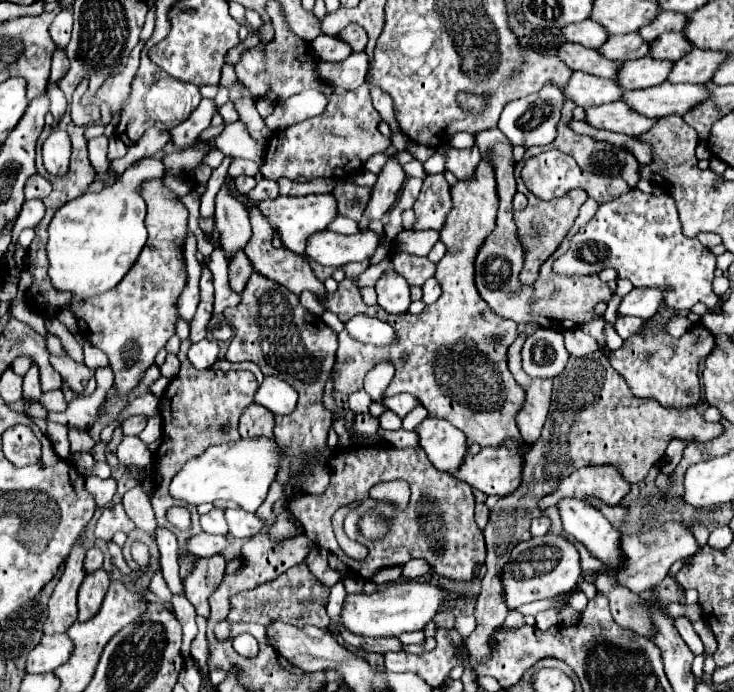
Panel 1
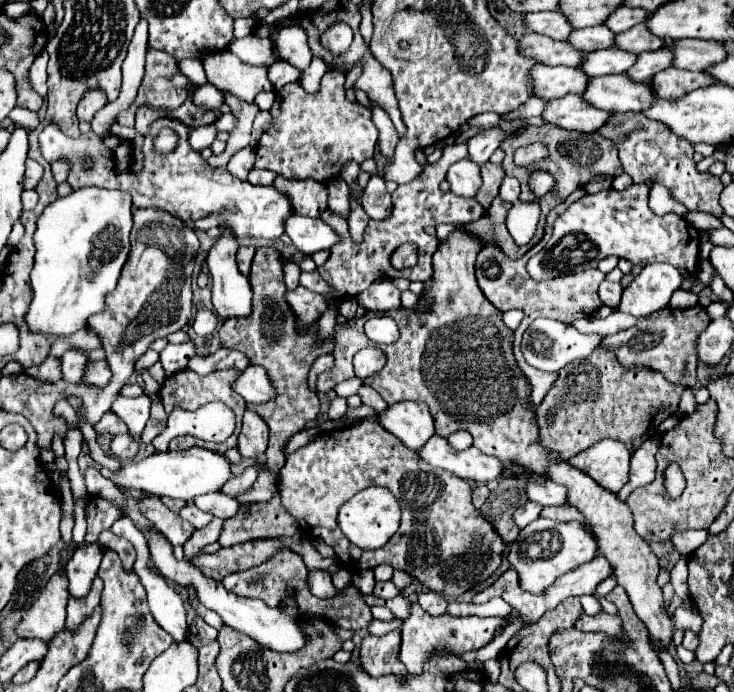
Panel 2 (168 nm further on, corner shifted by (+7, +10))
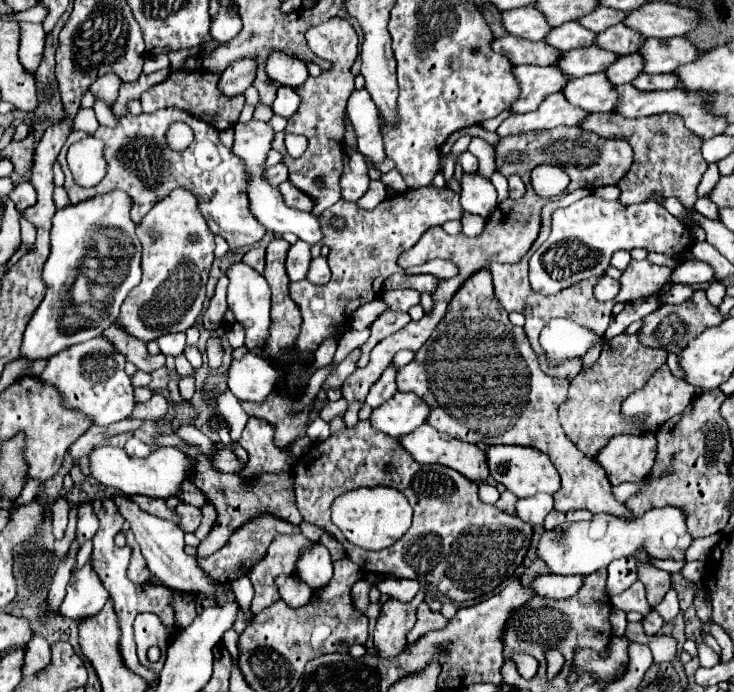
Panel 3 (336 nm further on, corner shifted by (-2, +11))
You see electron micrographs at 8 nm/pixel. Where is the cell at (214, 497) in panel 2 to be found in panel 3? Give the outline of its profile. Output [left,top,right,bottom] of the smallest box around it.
[176,483,208,505]

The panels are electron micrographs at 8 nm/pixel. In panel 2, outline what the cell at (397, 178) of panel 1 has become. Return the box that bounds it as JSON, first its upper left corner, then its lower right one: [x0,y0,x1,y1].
[371,104,399,158]

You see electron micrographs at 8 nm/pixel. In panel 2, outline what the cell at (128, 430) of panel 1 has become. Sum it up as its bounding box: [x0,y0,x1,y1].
[95,412,127,434]

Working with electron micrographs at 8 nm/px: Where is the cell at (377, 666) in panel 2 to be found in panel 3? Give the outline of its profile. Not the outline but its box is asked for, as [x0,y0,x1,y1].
[374,581,428,657]

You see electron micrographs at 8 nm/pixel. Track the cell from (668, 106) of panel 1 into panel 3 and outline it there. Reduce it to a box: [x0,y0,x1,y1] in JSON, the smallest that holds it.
[562,73,618,113]

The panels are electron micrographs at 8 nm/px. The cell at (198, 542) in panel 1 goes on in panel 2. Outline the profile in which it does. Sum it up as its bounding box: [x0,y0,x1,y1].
[137,498,195,546]

